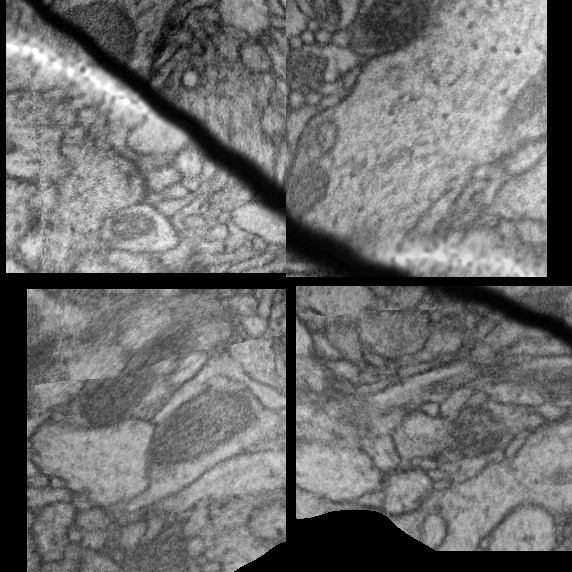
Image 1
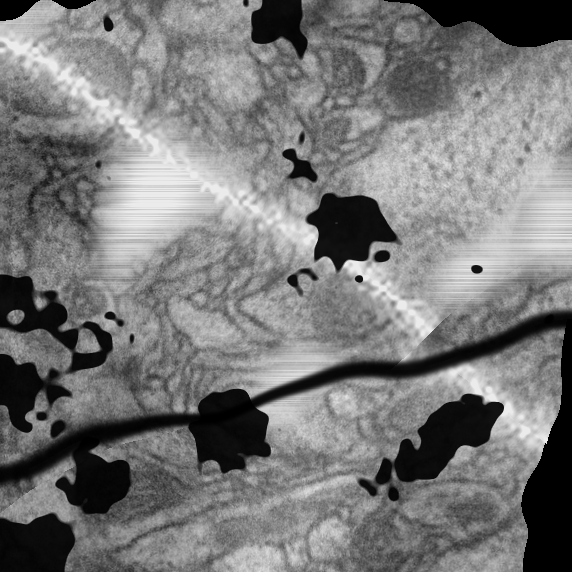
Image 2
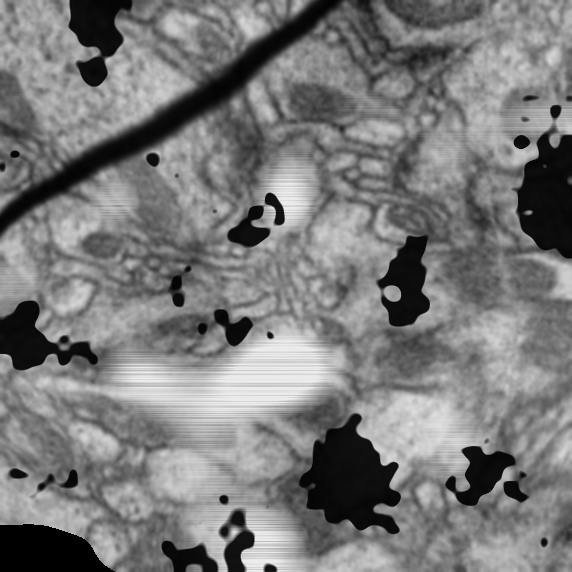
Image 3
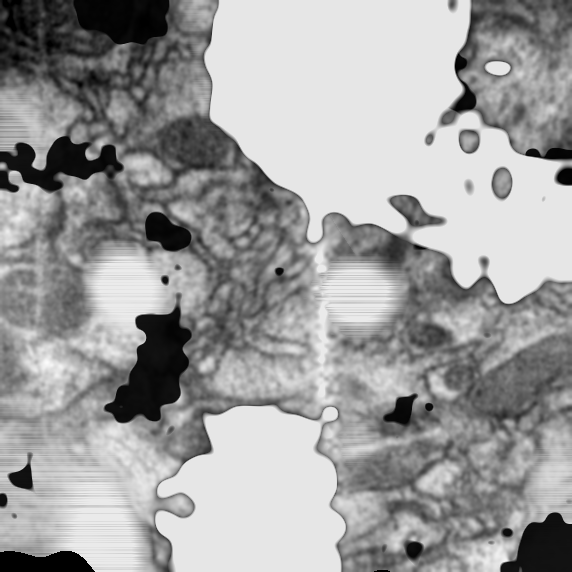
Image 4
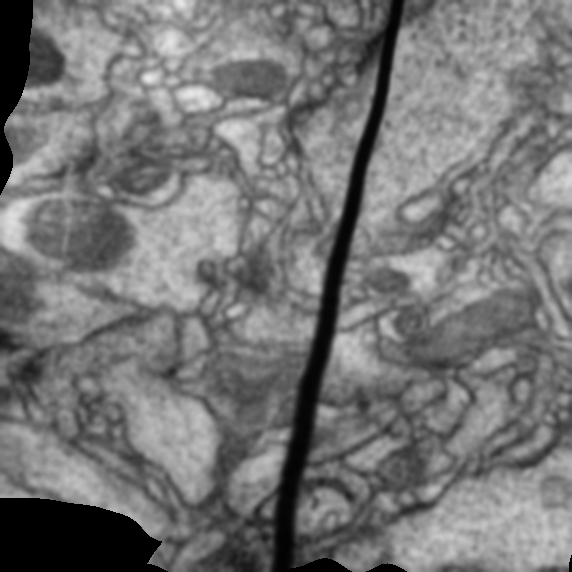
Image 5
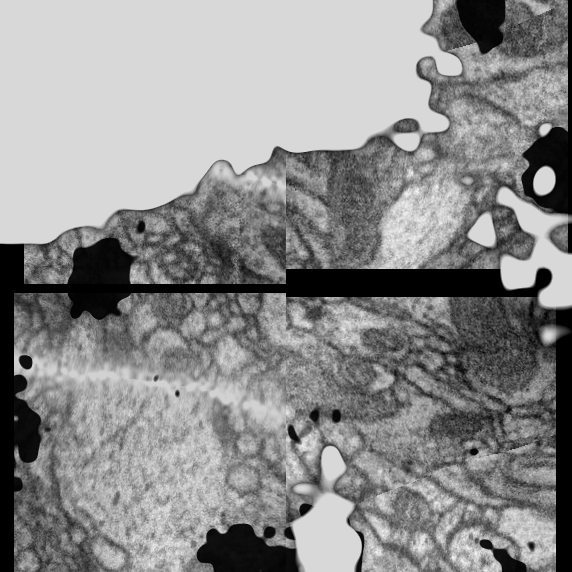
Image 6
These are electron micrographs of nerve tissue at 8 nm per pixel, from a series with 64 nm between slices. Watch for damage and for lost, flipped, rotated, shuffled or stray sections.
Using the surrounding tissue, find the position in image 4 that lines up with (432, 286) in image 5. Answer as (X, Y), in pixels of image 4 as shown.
(479, 339)

